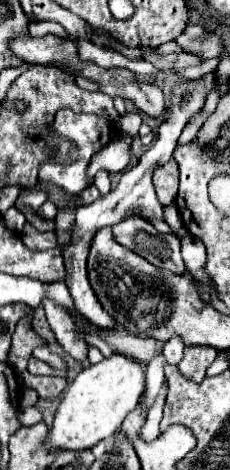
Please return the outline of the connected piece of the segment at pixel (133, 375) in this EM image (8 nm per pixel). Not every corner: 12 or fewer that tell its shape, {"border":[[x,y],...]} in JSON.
{"border":[[114,353],[68,385],[50,449],[114,435],[146,389],[140,361]]}

